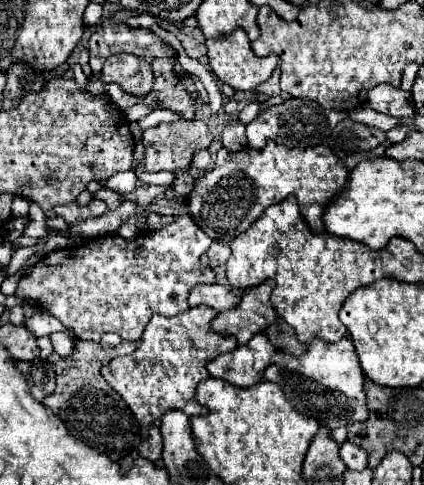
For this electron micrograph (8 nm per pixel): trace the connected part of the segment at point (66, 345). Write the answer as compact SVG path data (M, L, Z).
M53 333L53 335L49 335L49 339L53 343L55 353L59 353L63 357L71 353L71 349L73 349L73 337L69 337L67 333Z

